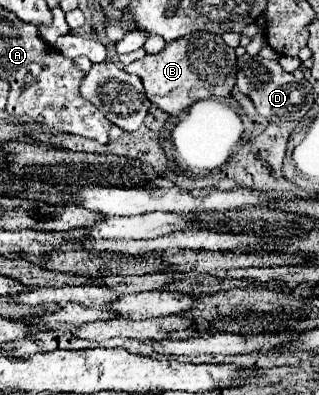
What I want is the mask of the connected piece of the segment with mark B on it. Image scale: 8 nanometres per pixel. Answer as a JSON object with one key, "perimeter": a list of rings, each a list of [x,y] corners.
{"perimeter":[[[201,31],[167,43],[159,55],[145,55],[123,69],[127,73],[135,73],[143,81],[147,99],[151,103],[155,103],[167,115],[179,117],[201,99],[225,99],[231,95],[237,75],[237,55],[221,39],[221,35]]]}

